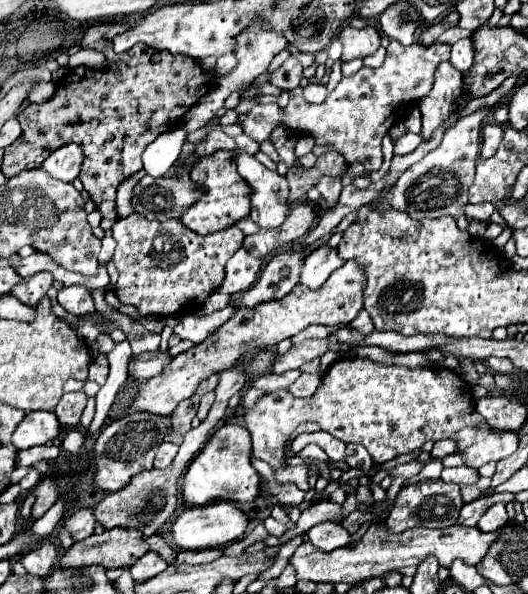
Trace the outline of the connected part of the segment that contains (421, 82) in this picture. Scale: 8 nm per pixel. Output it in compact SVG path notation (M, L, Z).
M390 41L382 67L362 67L356 75L344 77L322 105L308 105L302 97L292 97L286 109L278 105L256 105L246 115L242 129L258 143L266 141L278 123L294 131L308 129L316 145L330 145L334 151L342 153L348 163L364 163L368 173L378 171L382 165L382 140L388 129L400 121L400 105L404 119L408 109L416 107L430 93L434 71L442 61L450 59L450 49L448 43L434 43L424 49L418 43L404 47L398 41Z

